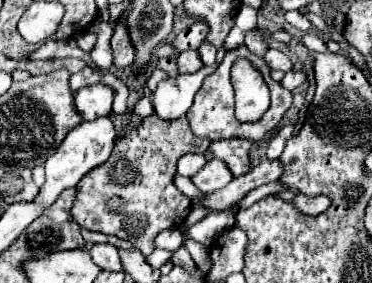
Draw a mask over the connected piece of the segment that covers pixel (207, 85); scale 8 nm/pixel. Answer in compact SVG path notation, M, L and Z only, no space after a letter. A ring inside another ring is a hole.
M242 46L240 50L234 50L234 52L226 52L224 60L220 62L220 66L216 68L216 72L212 72L210 76L204 78L202 82L202 88L198 90L196 98L194 98L194 104L192 108L188 110L188 120L190 120L190 128L196 136L202 136L202 138L208 138L208 140L224 140L224 138L244 138L244 140L250 140L250 142L260 142L268 132L276 130L280 120L284 118L286 110L290 108L292 104L292 94L288 90L284 90L278 82L274 82L270 78L270 68L268 64L264 62L264 58L260 56L254 56L246 46ZM238 58L246 58L252 62L252 66L262 74L262 78L266 80L268 88L270 88L270 94L272 94L272 104L268 108L268 112L264 114L262 120L258 122L252 122L252 124L242 124L236 120L234 116L234 88L232 88L232 82L230 82L230 68L234 66L234 62Z

